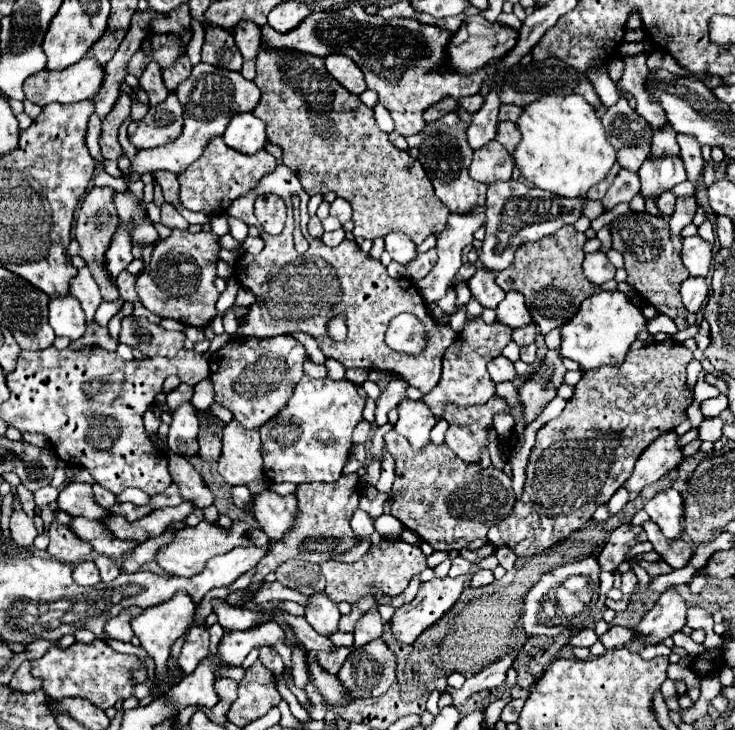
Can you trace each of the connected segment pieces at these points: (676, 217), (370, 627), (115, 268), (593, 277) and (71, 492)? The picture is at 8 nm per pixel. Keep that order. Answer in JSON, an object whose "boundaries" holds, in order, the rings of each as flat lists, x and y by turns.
{"boundaries":[[[688,195,688,197,678,197,676,199,676,209,670,215,670,229,674,235,680,235,680,231,692,223,692,217,696,213,696,197]],[[370,609,370,613,364,613,360,621,356,621,354,629,354,647,362,647,382,635,382,619,378,615,378,609]],[[120,225,120,229,114,233,114,237,110,241,110,247,106,249,104,267,106,267,108,275,112,277,112,281,134,259,132,253,130,253,130,249,132,249,132,245,130,245,130,231,132,231,132,225]],[[602,251,586,255,586,259,582,263,582,271,584,271,586,279,592,281,594,285,602,285,602,283,614,279,614,275,616,275,616,267,608,261,608,257]],[[70,483,58,495,60,509,70,515,80,515,88,519,104,519,110,515,110,509,104,509,96,503,92,485,88,483]]]}

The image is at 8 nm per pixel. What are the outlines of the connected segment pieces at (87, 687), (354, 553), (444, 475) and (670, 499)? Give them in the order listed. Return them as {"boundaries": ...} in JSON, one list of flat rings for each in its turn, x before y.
{"boundaries":[[[94,639,92,643,74,643,66,649,50,647,40,659,32,661,32,675,40,677,42,689,52,699,64,697,84,697,100,709,108,709,132,695,130,671,144,667,134,655,122,655,110,649,102,639]],[[362,539,357,546,352,548,350,551,346,552,343,555,335,556,334,561,344,562,344,563,353,563,358,561,364,554,370,549,371,542,368,539]],[[394,429,386,433,386,449,396,461,396,479,392,485,392,509,390,515,394,515,406,529,416,533,422,541,430,543,434,551,450,551,450,549,478,549,486,543,486,533,492,525,500,523,514,507,514,491,512,491,512,479,494,467,482,469,480,465,468,465,460,461,456,453,452,453,446,445,436,447,434,443,428,445,426,451,414,453,408,445,408,441,396,433]],[[666,489,662,493,658,493,654,499,650,499,646,503,646,513,650,515,650,519,660,527,660,531,664,533,664,537,678,537,682,533,680,527,680,519,682,519,682,495,676,489]]]}

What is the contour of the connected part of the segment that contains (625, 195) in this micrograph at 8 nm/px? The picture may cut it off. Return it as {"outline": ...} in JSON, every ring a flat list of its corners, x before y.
{"outline":[[620,169,620,173,612,181,612,185,608,187,608,191,602,199,602,205,606,209,612,209,614,205,618,205,622,201,630,201,634,195,638,195,638,191,640,191,638,173,632,173,628,169]]}

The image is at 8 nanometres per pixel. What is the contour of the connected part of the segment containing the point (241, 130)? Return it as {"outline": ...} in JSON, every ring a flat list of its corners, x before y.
{"outline":[[240,113,232,117,222,139,228,147,246,155,254,155,268,143,266,127,254,113]]}

